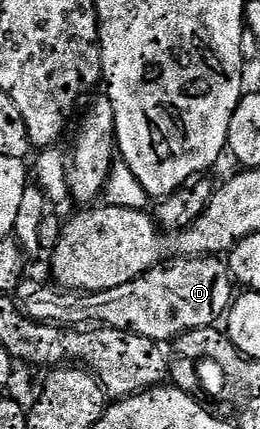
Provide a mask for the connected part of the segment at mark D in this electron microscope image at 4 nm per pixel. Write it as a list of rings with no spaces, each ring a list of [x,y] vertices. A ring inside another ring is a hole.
[[[180,255],[168,259],[143,273],[129,283],[121,283],[121,287],[113,287],[109,291],[84,293],[82,291],[64,291],[50,284],[38,285],[30,279],[24,280],[17,290],[17,300],[27,316],[34,321],[45,321],[48,325],[60,327],[87,327],[94,323],[99,327],[120,329],[148,337],[160,343],[174,342],[175,338],[194,329],[205,329],[216,324],[215,321],[224,316],[232,308],[231,285],[233,278],[226,260],[218,261],[212,255]]]

